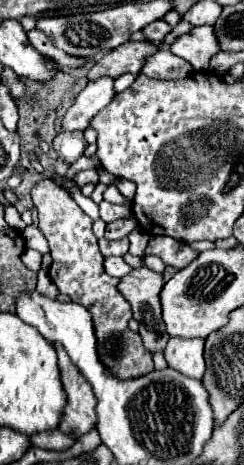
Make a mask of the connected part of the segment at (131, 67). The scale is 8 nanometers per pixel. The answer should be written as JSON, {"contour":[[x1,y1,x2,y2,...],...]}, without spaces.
{"contour":[[124,42,118,48,110,50,108,54,104,54,88,72,88,82,94,82,96,78,102,76,110,76,110,78,118,78,124,72,130,74,138,74,144,66,146,56,154,54,158,48,148,44,148,42]]}

